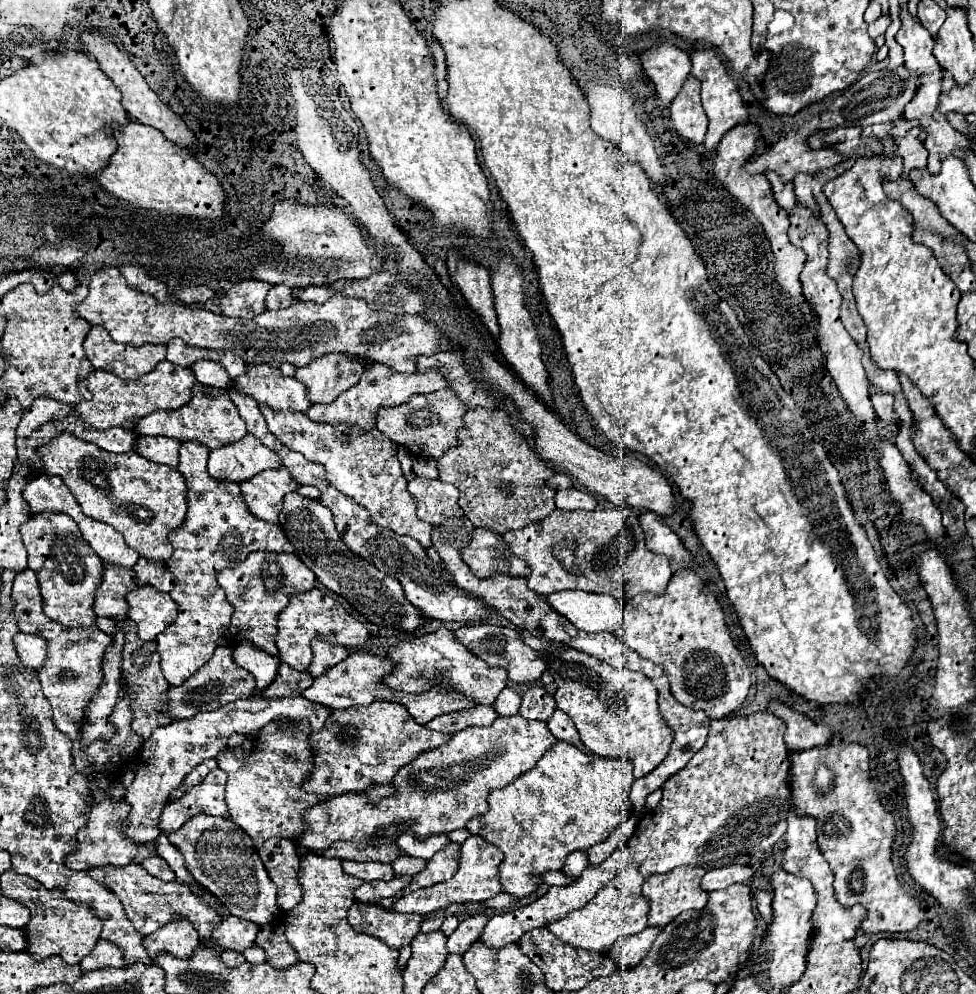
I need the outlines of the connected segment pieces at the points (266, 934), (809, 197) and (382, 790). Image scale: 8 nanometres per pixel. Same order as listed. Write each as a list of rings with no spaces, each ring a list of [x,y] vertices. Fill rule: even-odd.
[[[279,919],[267,923],[267,927],[261,927],[255,943],[265,951],[267,963],[275,969],[287,969],[297,963],[295,949],[291,947],[291,943],[287,943],[287,937],[283,933],[283,921]]]
[[[803,173],[795,175],[795,179],[793,179],[793,183],[795,183],[795,195],[797,195],[799,203],[803,203],[809,209],[813,209],[815,213],[819,213],[819,205],[815,201],[813,193],[811,193],[811,181],[813,181],[813,175],[803,175]]]
[[[387,783],[387,785],[371,785],[371,787],[367,787],[367,789],[363,791],[363,795],[367,795],[367,799],[369,799],[371,803],[379,803],[379,801],[385,799],[387,795],[395,795],[395,787],[393,787],[391,783]]]

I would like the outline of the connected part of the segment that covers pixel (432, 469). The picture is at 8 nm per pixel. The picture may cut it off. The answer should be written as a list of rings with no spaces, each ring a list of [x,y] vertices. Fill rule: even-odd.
[[[415,459],[413,461],[413,471],[417,477],[427,477],[427,479],[437,479],[439,471],[437,471],[437,459]]]

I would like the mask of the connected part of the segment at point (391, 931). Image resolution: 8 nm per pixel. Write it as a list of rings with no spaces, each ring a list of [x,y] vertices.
[[[355,901],[349,909],[349,923],[355,931],[377,937],[385,945],[393,949],[401,949],[413,941],[413,937],[419,933],[423,915],[403,915],[403,913],[391,913],[383,907],[365,905]]]

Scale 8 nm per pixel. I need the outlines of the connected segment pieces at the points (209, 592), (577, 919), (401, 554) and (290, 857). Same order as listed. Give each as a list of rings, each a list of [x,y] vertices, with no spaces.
[[[187,441],[179,449],[179,471],[187,479],[187,515],[185,521],[169,531],[173,555],[167,561],[175,577],[171,599],[177,603],[177,619],[167,631],[155,637],[161,657],[161,671],[171,687],[183,685],[201,665],[205,665],[219,645],[229,643],[229,621],[233,607],[225,591],[217,587],[217,571],[239,565],[253,551],[283,551],[287,543],[283,531],[275,523],[267,523],[247,511],[239,483],[211,479],[207,471],[209,449],[201,443]]]
[[[629,863],[623,867],[609,885],[605,885],[585,907],[571,911],[567,917],[547,923],[547,929],[553,931],[561,941],[571,943],[581,949],[591,949],[591,951],[609,951],[613,943],[617,943],[625,935],[633,935],[645,929],[647,925],[647,913],[649,913],[649,903],[641,893],[641,887],[647,879],[641,875],[637,863]]]
[[[229,389],[229,395],[231,395],[233,403],[237,405],[239,415],[245,419],[247,431],[251,435],[255,435],[263,445],[267,445],[269,449],[277,451],[277,455],[281,457],[283,465],[297,477],[299,483],[303,483],[303,485],[315,485],[317,489],[321,489],[323,495],[321,495],[319,501],[333,511],[337,531],[341,533],[345,545],[353,553],[357,553],[363,559],[371,561],[379,571],[397,577],[399,583],[403,585],[405,597],[415,607],[419,607],[427,617],[441,619],[441,621],[479,623],[479,621],[485,621],[489,617],[487,605],[481,599],[477,599],[477,597],[469,595],[467,591],[459,589],[455,585],[455,581],[451,579],[451,573],[445,569],[445,565],[443,563],[435,563],[433,559],[429,559],[427,551],[415,539],[403,537],[403,535],[395,535],[393,531],[387,531],[387,529],[375,525],[375,521],[371,519],[371,515],[369,515],[369,511],[365,507],[359,507],[351,497],[343,495],[341,491],[335,491],[335,487],[331,487],[331,483],[327,483],[327,477],[323,475],[323,465],[307,461],[303,455],[287,449],[279,439],[275,439],[275,435],[271,435],[271,431],[267,429],[265,417],[261,415],[255,399],[247,399],[247,395],[243,395],[241,391],[233,391],[233,389]]]
[[[273,837],[261,845],[259,855],[271,881],[277,885],[279,909],[291,911],[303,897],[301,885],[297,881],[299,855],[295,851],[295,843],[291,839]]]

